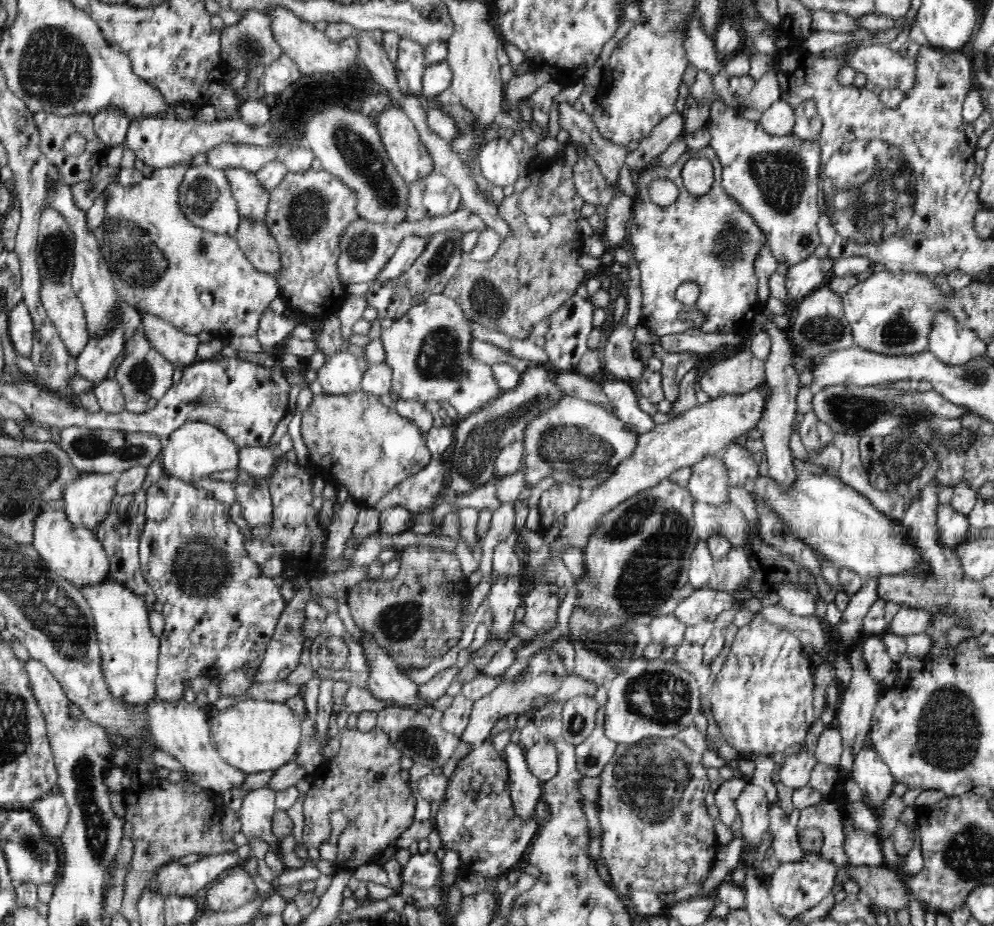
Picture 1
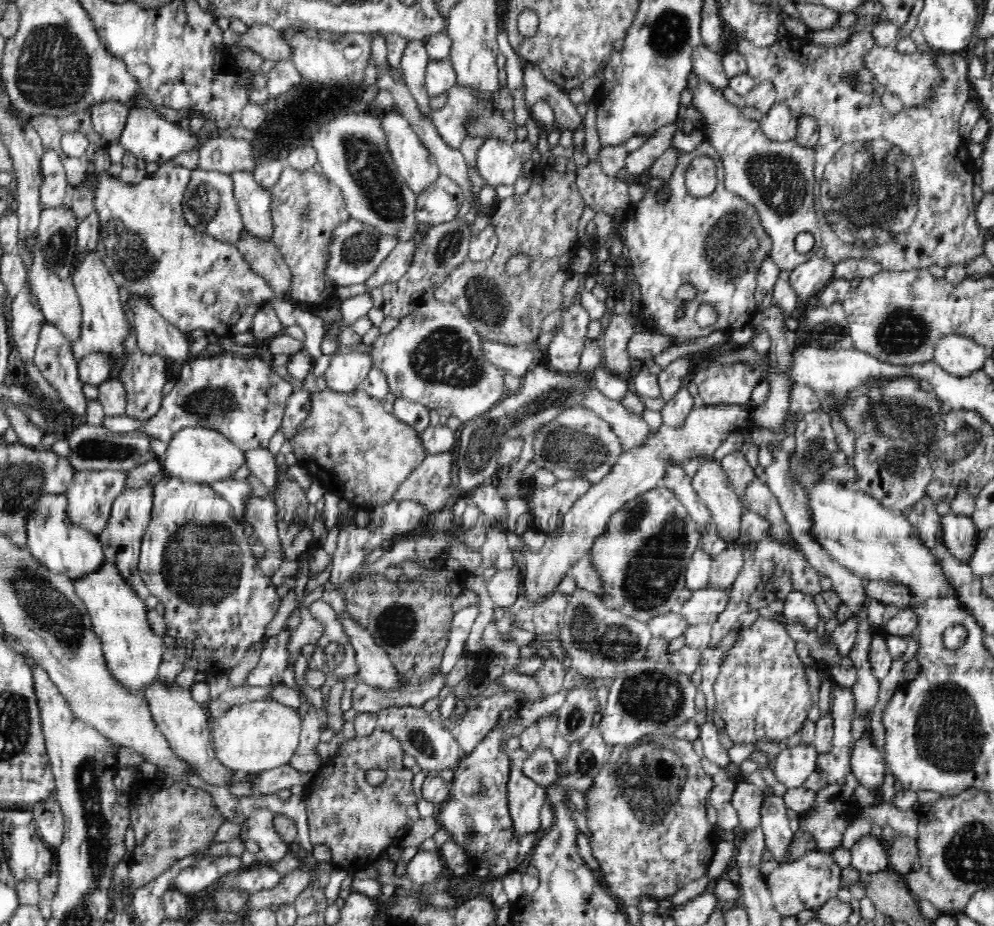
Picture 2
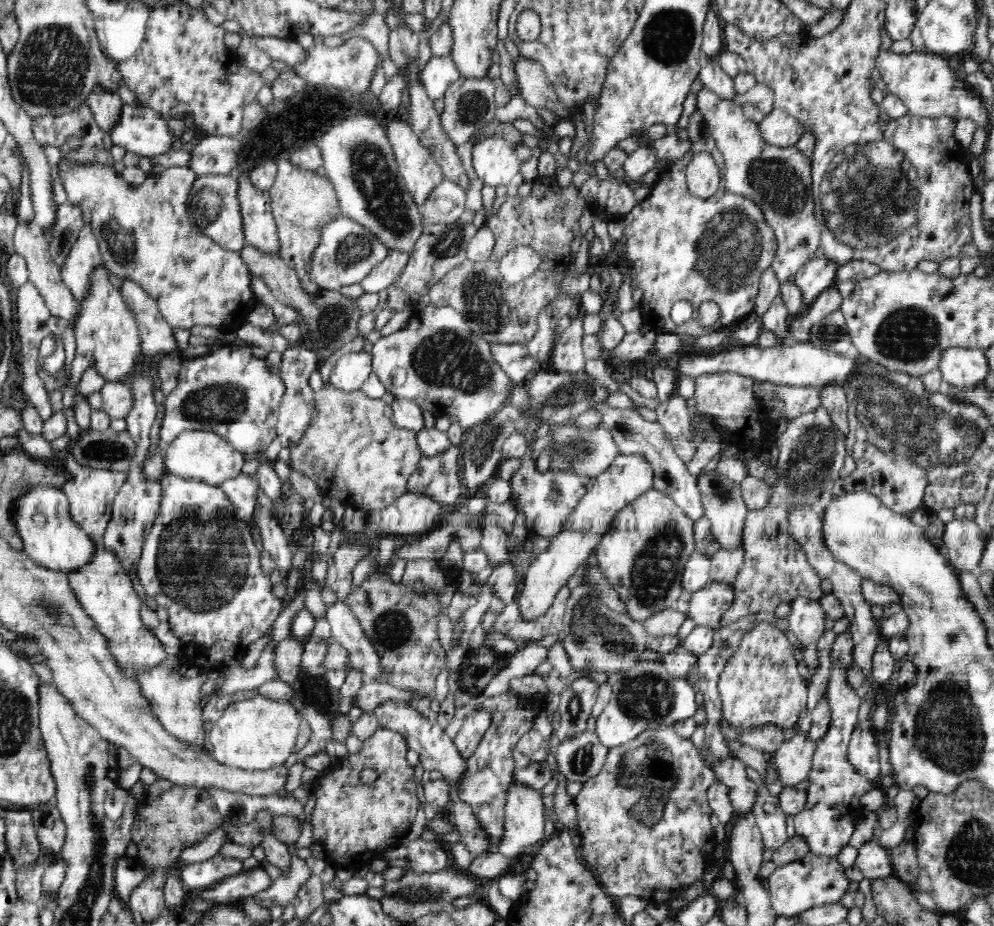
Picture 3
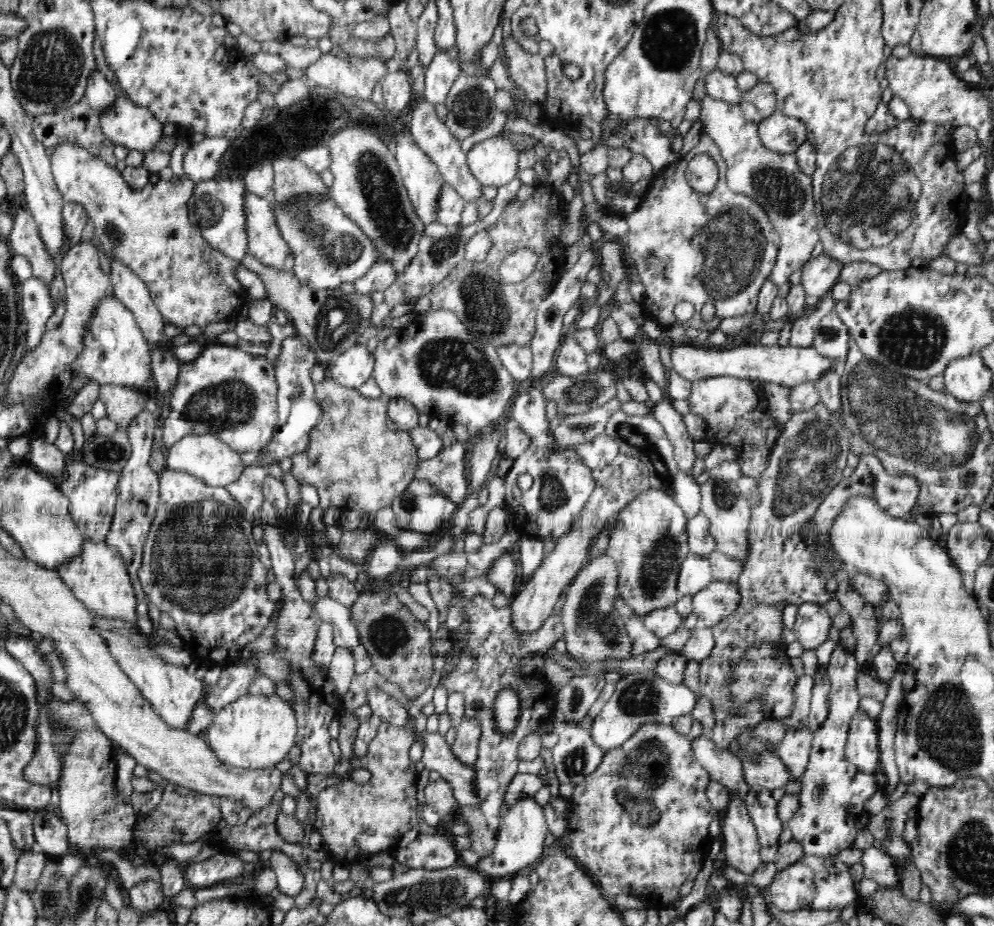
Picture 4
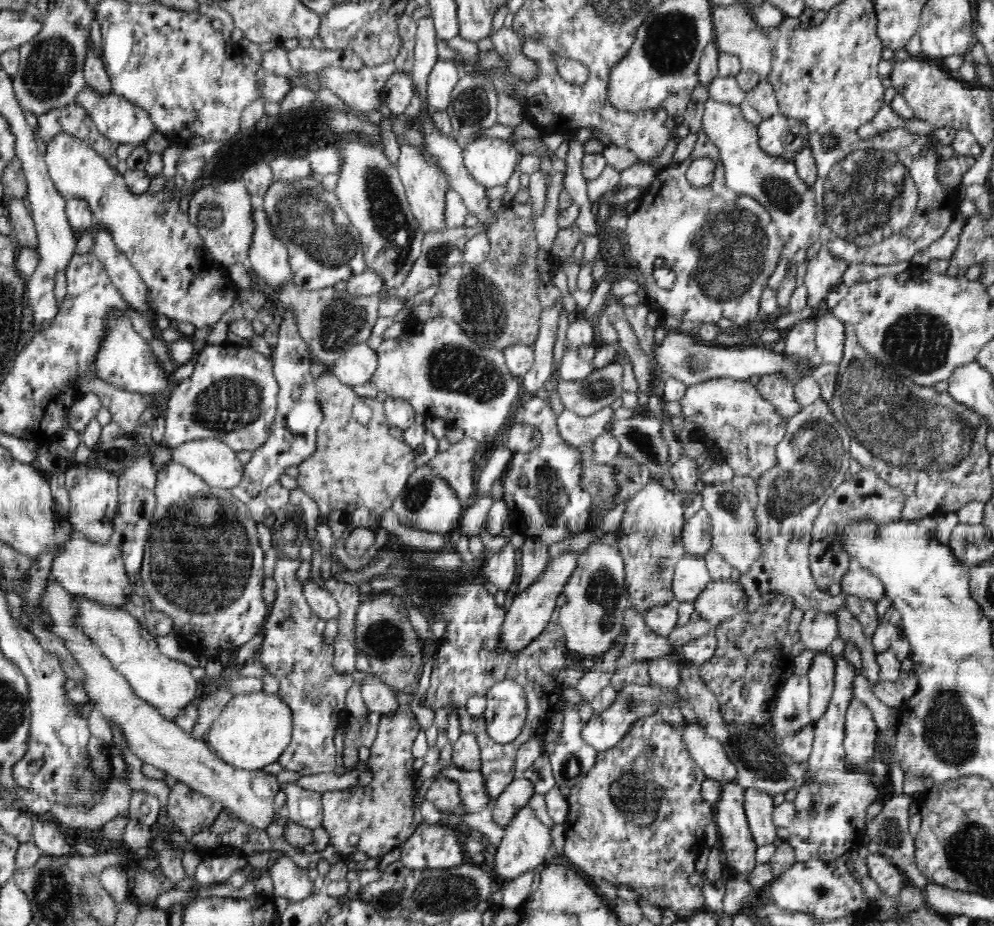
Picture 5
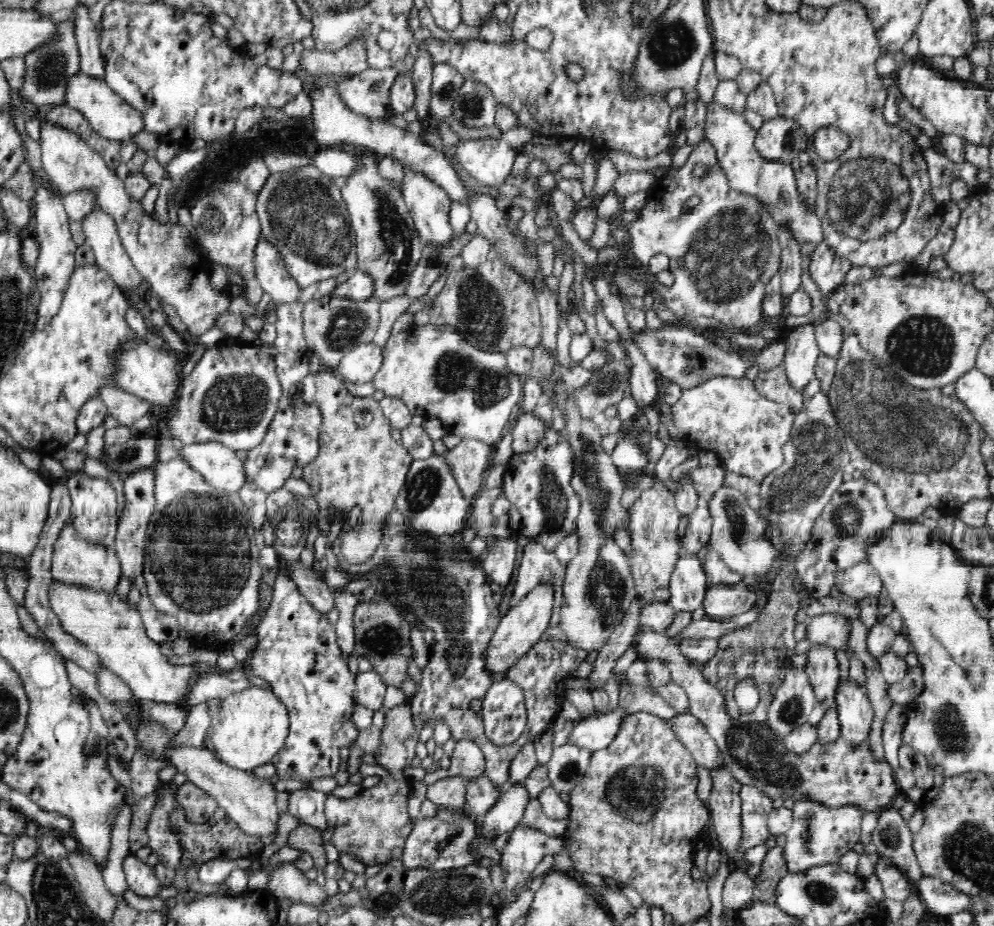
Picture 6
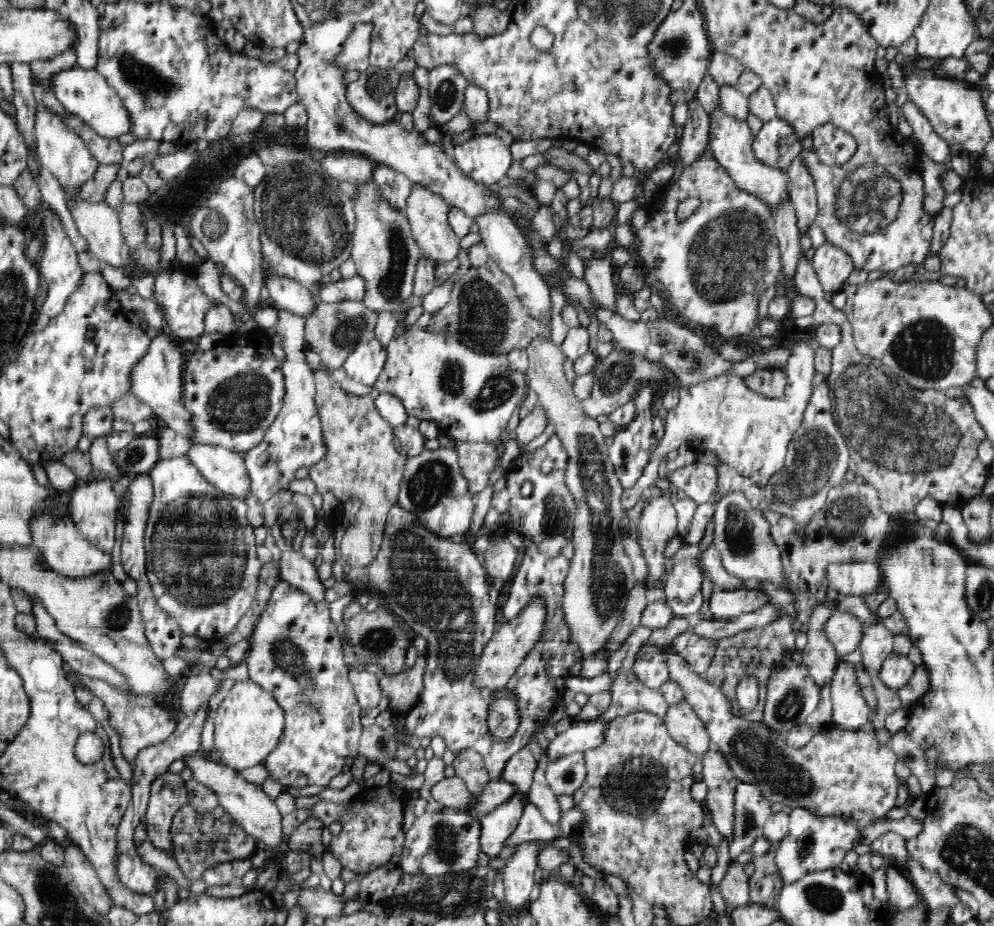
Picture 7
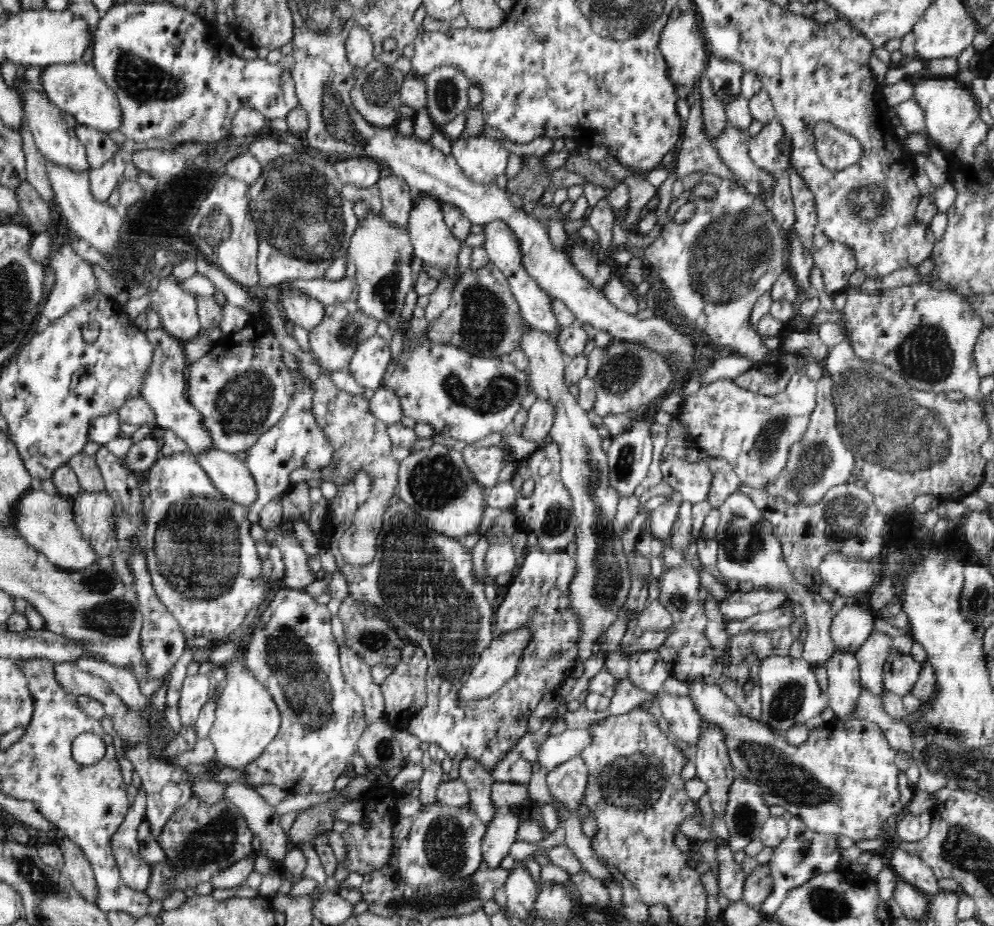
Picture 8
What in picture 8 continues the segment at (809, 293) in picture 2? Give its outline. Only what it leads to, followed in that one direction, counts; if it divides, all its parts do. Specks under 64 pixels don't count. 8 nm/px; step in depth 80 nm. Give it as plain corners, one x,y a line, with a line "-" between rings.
828,242
813,255
814,266
820,268
828,294
842,291
850,276
858,269
855,254
840,242

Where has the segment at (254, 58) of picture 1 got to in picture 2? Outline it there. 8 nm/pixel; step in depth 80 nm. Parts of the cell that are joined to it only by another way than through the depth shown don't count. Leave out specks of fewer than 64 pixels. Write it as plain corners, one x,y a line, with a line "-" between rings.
258,22
248,27
250,30
244,36
240,36
238,46
232,48
232,54
238,54
250,48
264,60
272,60
272,62
291,60
289,46
282,40
282,36
279,36
279,31
274,30
274,27

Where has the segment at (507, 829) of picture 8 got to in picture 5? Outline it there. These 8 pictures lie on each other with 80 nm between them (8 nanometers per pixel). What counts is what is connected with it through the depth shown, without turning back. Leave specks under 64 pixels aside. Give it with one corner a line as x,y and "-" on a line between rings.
521,775
516,776
497,798
492,809
492,820
503,829
518,810
529,804
534,794
532,783

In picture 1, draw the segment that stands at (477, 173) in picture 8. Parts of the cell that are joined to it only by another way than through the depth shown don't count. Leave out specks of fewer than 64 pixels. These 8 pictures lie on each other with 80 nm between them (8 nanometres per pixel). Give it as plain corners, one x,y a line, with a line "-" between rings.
487,141
478,157
484,178
496,186
510,186
516,182
521,167
518,155
510,142

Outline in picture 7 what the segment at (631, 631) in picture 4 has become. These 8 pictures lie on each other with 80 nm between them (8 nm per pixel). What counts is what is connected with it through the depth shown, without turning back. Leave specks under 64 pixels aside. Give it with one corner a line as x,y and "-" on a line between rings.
665,645
660,647
660,650
662,656
666,657
670,679
678,682
682,688
686,702
705,723
711,743
719,748
719,753
723,755
738,781
758,786
771,804
782,802
784,806
805,808
817,816
845,816
854,820
860,827
860,833
880,818
888,818
886,814
892,808
898,808
896,796
900,781
895,774
898,759
889,743
881,744
878,741
876,730
871,723
862,726
862,730
858,730
857,733
851,733
850,730
844,730
839,726
830,732
819,731
804,748
796,750
787,744
785,735
773,732
765,723
746,721
735,716
728,698
705,677
694,672
684,657
673,652
673,646

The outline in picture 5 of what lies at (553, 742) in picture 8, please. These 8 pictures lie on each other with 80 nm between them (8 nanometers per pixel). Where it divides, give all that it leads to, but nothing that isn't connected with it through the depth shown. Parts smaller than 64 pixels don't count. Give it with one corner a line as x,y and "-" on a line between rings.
650,682
649,686
638,686
636,684
626,686
618,691
615,702
611,704
610,708
598,715
593,715
590,721
584,724
582,741
595,748
597,752
606,752
618,746
622,738
633,729
633,726
641,718
659,716
662,709
680,710
684,697
686,697
684,692
658,687
656,682

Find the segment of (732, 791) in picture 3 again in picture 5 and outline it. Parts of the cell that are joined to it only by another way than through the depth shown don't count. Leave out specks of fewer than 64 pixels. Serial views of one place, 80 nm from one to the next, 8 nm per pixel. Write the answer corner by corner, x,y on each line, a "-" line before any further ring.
684,722
682,741
686,744
690,757
704,772
704,775
720,784
736,783
736,767
728,759
724,747
717,739
711,738
698,722

